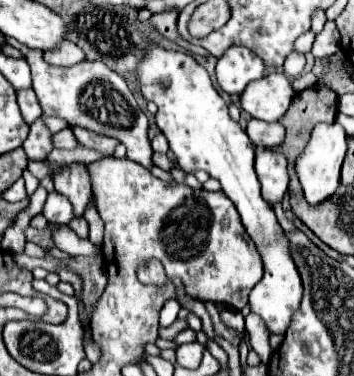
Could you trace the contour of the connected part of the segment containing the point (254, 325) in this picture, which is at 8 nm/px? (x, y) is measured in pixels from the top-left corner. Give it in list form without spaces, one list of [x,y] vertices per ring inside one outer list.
[[[249,314],[245,318],[245,330],[251,336],[251,348],[259,354],[259,356],[271,356],[271,346],[269,346],[269,330],[265,326],[265,322],[257,316],[257,314]]]

